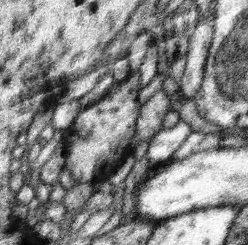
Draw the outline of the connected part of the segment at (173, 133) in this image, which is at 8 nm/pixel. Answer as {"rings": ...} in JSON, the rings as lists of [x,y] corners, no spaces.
{"rings":[[[179,119],[174,127],[168,129],[163,127],[158,133],[156,133],[156,135],[150,139],[148,150],[145,154],[146,159],[151,163],[152,169],[169,160],[170,156],[175,152],[175,149],[180,147],[180,144],[185,140],[185,137],[188,137],[190,132],[194,132],[190,130],[190,125],[184,122],[184,120]]]}

